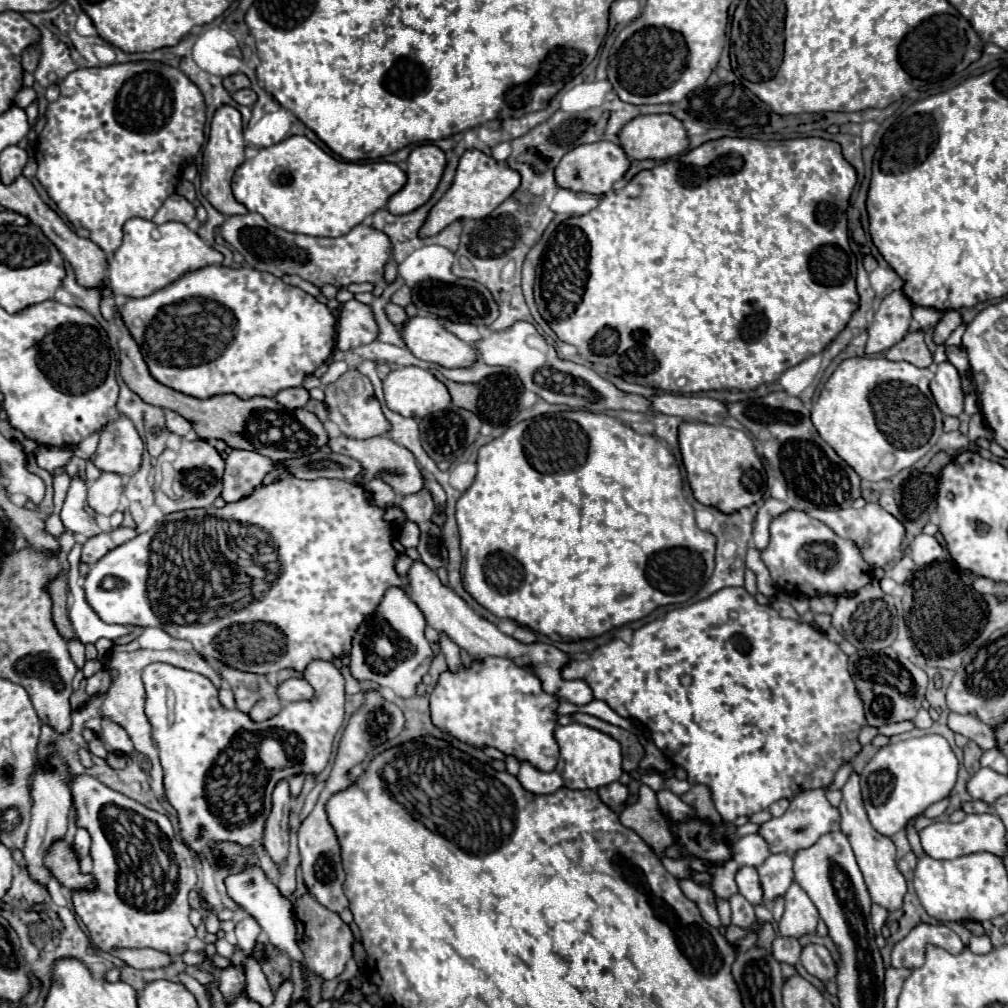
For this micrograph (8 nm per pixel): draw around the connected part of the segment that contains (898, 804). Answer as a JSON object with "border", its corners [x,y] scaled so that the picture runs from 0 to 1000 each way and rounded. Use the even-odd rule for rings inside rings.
{"border":[[[916,729],[916,731],[906,731],[906,733],[898,733],[898,735],[890,735],[874,741],[854,765],[854,787],[858,795],[858,805],[868,824],[872,828],[884,830],[890,824],[898,822],[904,811],[916,807],[922,799],[938,793],[949,775],[949,759],[951,755],[945,743],[941,741],[939,733],[936,733],[934,729]]]}

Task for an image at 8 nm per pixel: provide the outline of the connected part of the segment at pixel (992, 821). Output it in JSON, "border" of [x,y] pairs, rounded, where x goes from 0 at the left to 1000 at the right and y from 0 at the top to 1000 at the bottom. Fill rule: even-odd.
{"border":[[[959,809],[953,816],[924,816],[918,822],[912,824],[914,838],[920,848],[928,852],[949,852],[953,848],[963,848],[969,844],[983,844],[987,848],[997,848],[997,836],[999,836],[999,826],[989,809]]]}

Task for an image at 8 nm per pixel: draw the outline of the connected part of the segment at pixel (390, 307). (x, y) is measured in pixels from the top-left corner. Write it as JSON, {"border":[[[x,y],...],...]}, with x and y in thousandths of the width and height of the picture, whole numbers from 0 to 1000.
{"border":[[[384,301],[384,303],[382,303],[382,311],[384,311],[386,318],[392,320],[392,322],[398,322],[398,320],[404,316],[400,305],[396,305],[396,303],[392,303],[392,301]]]}

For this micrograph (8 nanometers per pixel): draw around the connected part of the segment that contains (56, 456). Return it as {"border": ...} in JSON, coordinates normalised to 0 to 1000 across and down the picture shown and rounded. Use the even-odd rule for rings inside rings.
{"border":[[[39,443],[37,449],[37,459],[41,465],[53,469],[57,463],[63,463],[66,459],[66,453],[70,453],[70,445],[61,445],[61,443]]]}

